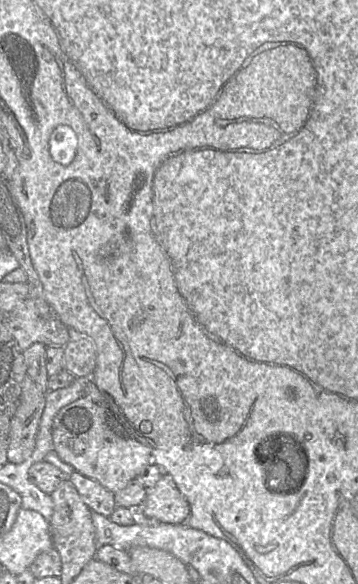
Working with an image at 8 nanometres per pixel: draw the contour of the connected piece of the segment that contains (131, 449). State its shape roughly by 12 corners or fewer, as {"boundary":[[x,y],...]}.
{"boundary":[[82,396],[56,414],[54,450],[115,494],[153,460]]}

